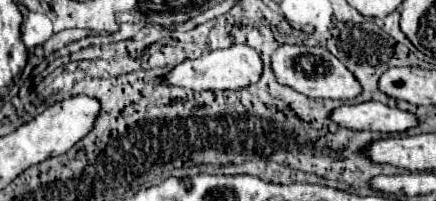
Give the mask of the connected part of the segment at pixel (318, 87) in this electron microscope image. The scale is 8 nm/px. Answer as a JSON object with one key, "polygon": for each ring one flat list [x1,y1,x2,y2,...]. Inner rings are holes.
{"polygon":[[282,45,272,55,272,69,284,85,314,97,314,99,354,99,362,93,360,81,336,59,326,47,304,47,304,45]]}

